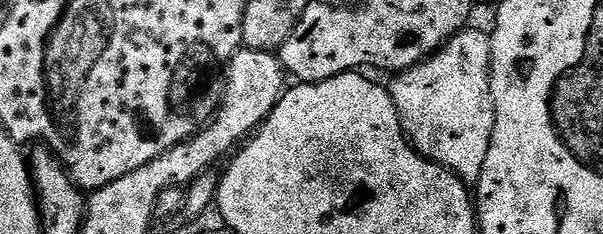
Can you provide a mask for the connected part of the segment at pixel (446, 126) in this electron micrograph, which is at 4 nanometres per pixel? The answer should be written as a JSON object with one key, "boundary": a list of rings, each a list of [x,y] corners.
{"boundary":[[[459,30],[436,53],[417,63],[409,70],[401,70],[390,85],[390,93],[404,136],[420,155],[437,166],[445,166],[464,181],[465,186],[475,188],[482,176],[482,164],[486,164],[486,152],[490,152],[490,136],[494,132],[494,104],[490,92],[490,64],[492,63],[492,39],[480,30]]]}

